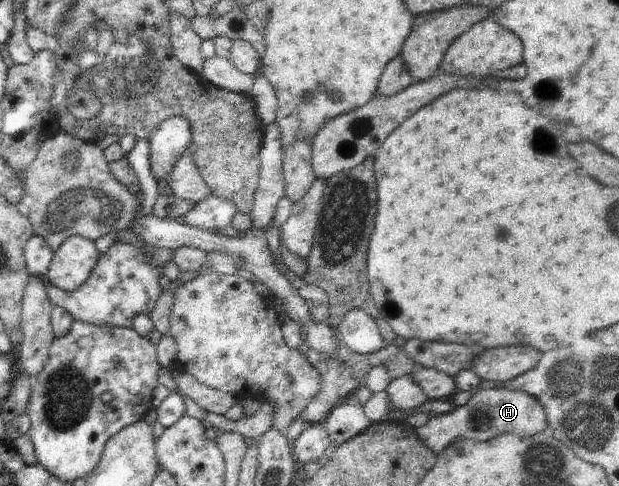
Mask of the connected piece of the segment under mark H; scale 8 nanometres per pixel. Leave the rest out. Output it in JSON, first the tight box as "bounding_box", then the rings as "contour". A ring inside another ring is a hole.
{"bounding_box":[414,388,546,455],"contour":[[[486,388],[478,390],[466,404],[453,411],[431,416],[424,426],[418,427],[414,432],[422,440],[422,444],[430,448],[435,455],[439,455],[450,443],[460,439],[488,442],[504,434],[518,434],[520,438],[530,438],[546,428],[546,411],[537,397],[505,388]]]}

